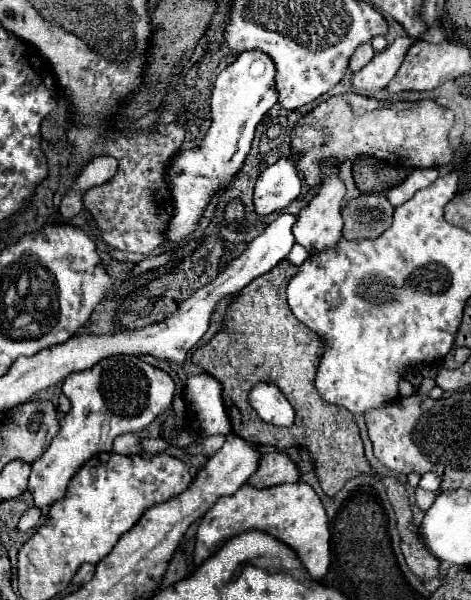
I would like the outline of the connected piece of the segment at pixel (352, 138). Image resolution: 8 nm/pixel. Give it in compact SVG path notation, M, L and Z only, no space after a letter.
M342 93L328 97L314 107L292 131L292 153L302 155L298 159L298 171L304 175L310 187L322 185L324 161L334 161L340 167L344 161L356 155L370 155L380 161L388 161L404 167L440 167L450 161L448 135L454 127L454 111L438 105L432 99L418 101L408 109L396 109L382 105L374 109L360 109L356 103L370 103L370 99Z

